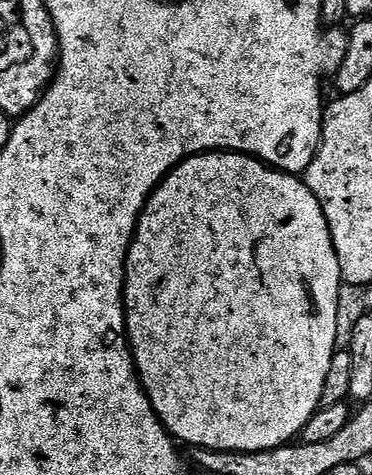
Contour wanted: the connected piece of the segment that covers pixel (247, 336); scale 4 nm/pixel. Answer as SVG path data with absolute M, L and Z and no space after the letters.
M203 152L199 156L189 156L184 162L174 166L161 179L161 185L149 195L145 209L137 219L137 232L133 236L125 263L125 330L129 337L129 344L133 348L133 361L137 363L137 374L141 378L141 385L144 386L155 414L163 422L169 435L182 445L190 444L193 450L211 452L258 452L296 441L307 426L307 422L322 407L323 386L327 386L327 374L331 371L333 356L339 351L337 319L341 316L341 288L343 289L341 267L339 266L339 258L335 254L335 242L331 238L327 218L323 214L323 206L319 202L319 198L315 198L315 194L311 194L311 190L300 175L291 172L278 172L276 168L266 164L264 160L258 160L255 156L247 156L244 152Z

